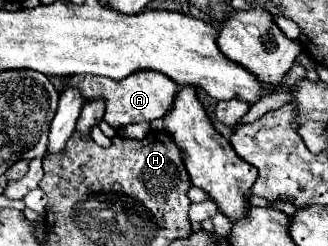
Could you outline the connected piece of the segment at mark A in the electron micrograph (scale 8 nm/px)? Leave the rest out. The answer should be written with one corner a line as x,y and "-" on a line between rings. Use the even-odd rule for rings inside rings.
136,71
122,81
92,77
92,75
78,75
78,77
74,75
74,77
66,79
66,87
80,89
84,101
104,99
106,101
104,121
116,131
124,129
126,125
132,125
132,123
154,121
154,119
164,117
176,97
176,91
178,91
178,85
174,81
170,81
166,75
160,75
158,71

